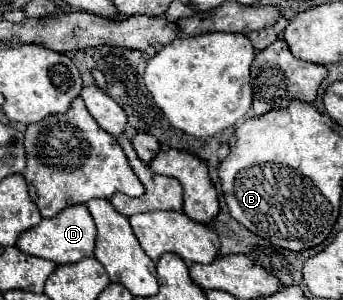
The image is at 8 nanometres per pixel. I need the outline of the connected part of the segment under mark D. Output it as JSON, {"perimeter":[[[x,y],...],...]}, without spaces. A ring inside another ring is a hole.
{"perimeter":[[[70,205],[64,211],[60,211],[56,217],[42,219],[40,225],[24,231],[18,237],[16,247],[28,255],[54,261],[56,265],[64,265],[64,263],[76,263],[84,257],[92,257],[94,241],[96,241],[96,225],[92,223],[92,215],[90,215],[88,207],[86,205]]]}

